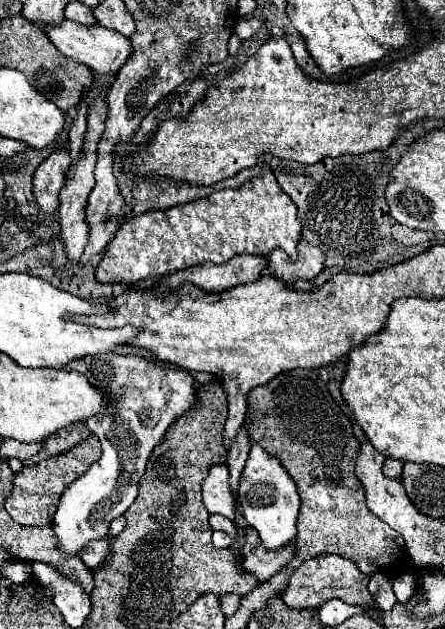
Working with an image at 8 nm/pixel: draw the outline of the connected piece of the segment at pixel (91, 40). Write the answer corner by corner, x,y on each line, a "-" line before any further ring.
64,20
64,24
46,24
46,34
50,38
50,42
68,58
78,60
82,64
86,64
90,70
94,70
96,74
116,74
120,70
120,66
130,58
132,54
132,46
130,40
108,30
102,28
100,24
92,24
92,26
82,26
76,24
72,20

